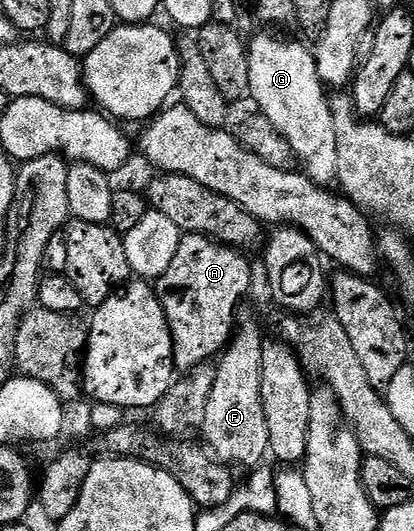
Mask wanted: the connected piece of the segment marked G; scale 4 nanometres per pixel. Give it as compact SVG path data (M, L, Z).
M275 34L256 35L247 44L248 48L248 90L247 94L257 103L259 112L268 119L273 129L284 136L292 146L292 154L297 160L304 162L303 174L317 185L331 184L336 177L336 123L332 120L332 111L324 104L326 87L316 75L313 63L313 52L300 43L287 43L284 39L275 39Z

